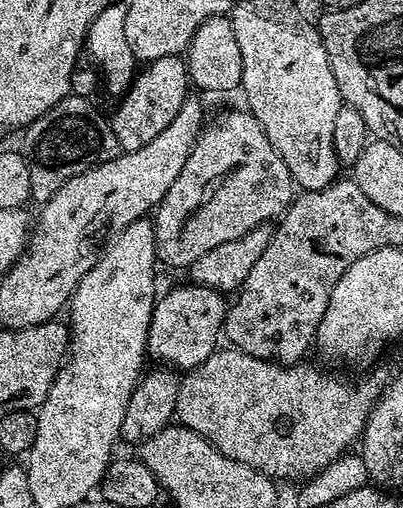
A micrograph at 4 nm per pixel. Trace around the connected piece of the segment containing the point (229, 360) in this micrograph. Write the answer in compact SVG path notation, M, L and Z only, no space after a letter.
M216 349L201 365L180 378L175 419L209 440L225 457L241 461L275 481L306 481L360 442L370 411L381 392L381 383L377 380L363 379L354 383L343 375L330 375L308 361L284 365L258 359L244 351L223 350Z

